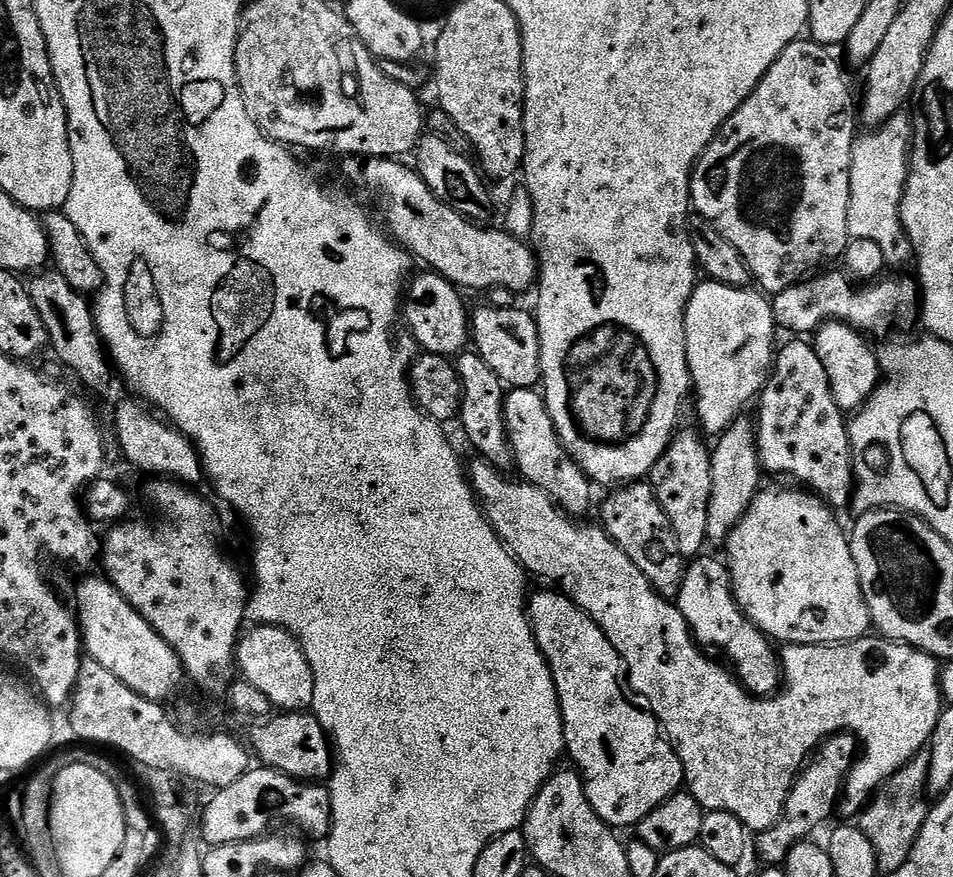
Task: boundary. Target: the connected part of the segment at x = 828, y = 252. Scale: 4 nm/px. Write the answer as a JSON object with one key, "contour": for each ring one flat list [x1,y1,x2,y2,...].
{"contour":[[808,38,795,40,788,49,770,66,770,70,762,78,760,85,748,95,746,102,730,117,720,135,712,141,712,145,700,155,700,160,692,170,692,208,695,215,703,220,709,220,742,254,746,266,752,272,752,279,765,293,775,294,785,292,787,288,795,284,803,284,817,270,823,269,827,260,839,261,848,251,850,237,848,235,848,211,850,210,850,174,852,173,852,149,858,139,856,132,856,120,852,115,857,115,858,108,852,105,852,88,848,85,848,76,844,68,831,56,831,51,826,50,825,45,817,44]]}

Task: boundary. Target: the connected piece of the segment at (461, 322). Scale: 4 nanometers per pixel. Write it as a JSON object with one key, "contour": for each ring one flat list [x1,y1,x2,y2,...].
{"contour":[[424,270,421,276,413,275,406,288,406,303,402,308,402,320,413,340,425,353,441,358,456,358,470,344,470,308,464,305,461,289,441,276]]}

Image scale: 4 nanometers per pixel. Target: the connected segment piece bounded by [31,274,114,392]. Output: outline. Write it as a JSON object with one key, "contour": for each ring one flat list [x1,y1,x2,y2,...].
{"contour":[[52,274,52,277,48,277,48,276,42,277,41,280,37,282,36,288,33,287,31,289,31,293,32,293,32,301,34,302,34,306,38,310,38,314,42,318,42,322,44,323,44,325,46,326,46,330,48,331,48,343,50,345,51,351,53,350,56,351,57,358,60,359,61,362,64,363,65,366,68,367,69,370,72,371,73,374,76,375,77,378,80,379,81,382,84,383,85,386,88,387,90,391,92,392,106,391,107,388,110,387,112,384,112,372,114,376,114,368,113,368,113,365,110,363,110,357,105,349,104,342,100,338,100,333,96,326,96,317,94,315,93,305,89,303,89,301,88,301,88,304,86,301,84,301,84,300,87,300,85,293,75,292,73,288,69,288,68,284,64,280,64,277,59,274]]}

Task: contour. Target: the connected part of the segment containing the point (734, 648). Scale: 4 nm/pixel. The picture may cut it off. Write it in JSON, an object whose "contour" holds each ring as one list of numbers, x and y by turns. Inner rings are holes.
{"contour":[[708,555,695,557,684,569,678,597,680,612,686,618,688,627,692,629,693,636,705,649,724,648,723,659,730,665,736,679,753,696,771,697,782,684,778,652,772,649,773,641,765,636,736,604,729,569,724,569,714,557]]}

